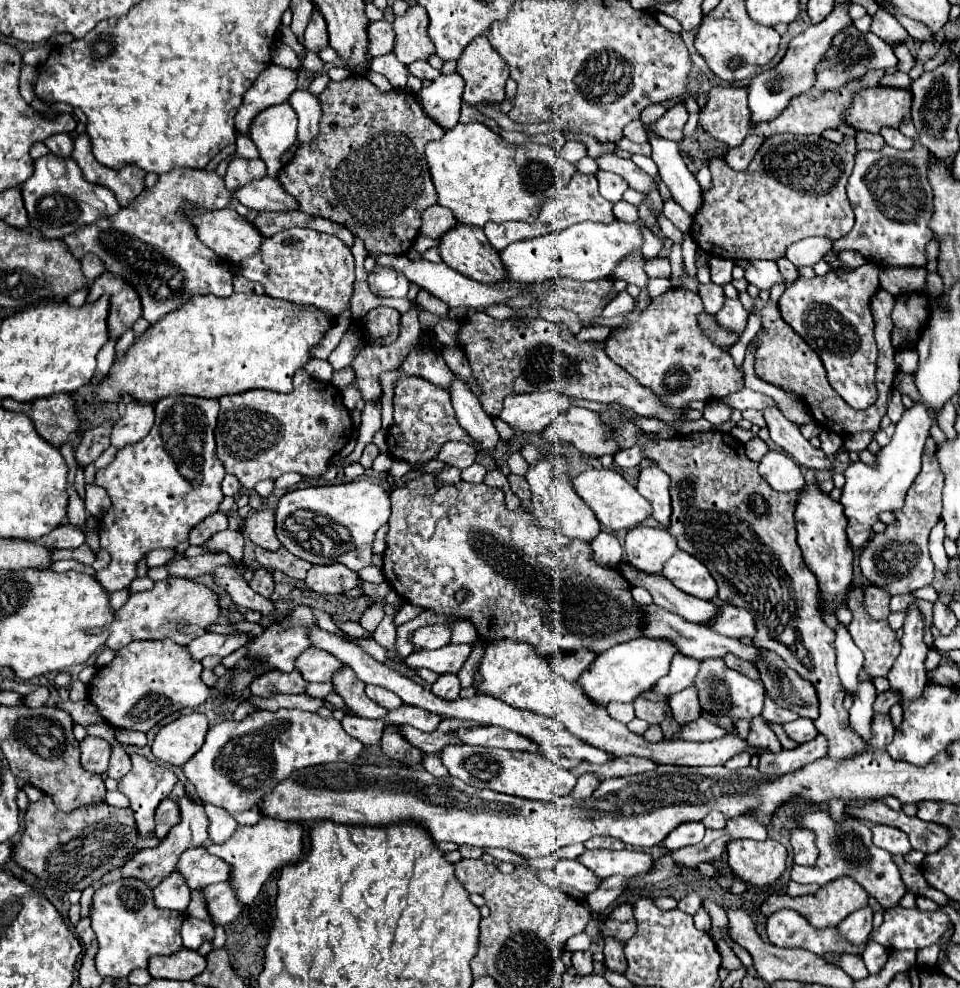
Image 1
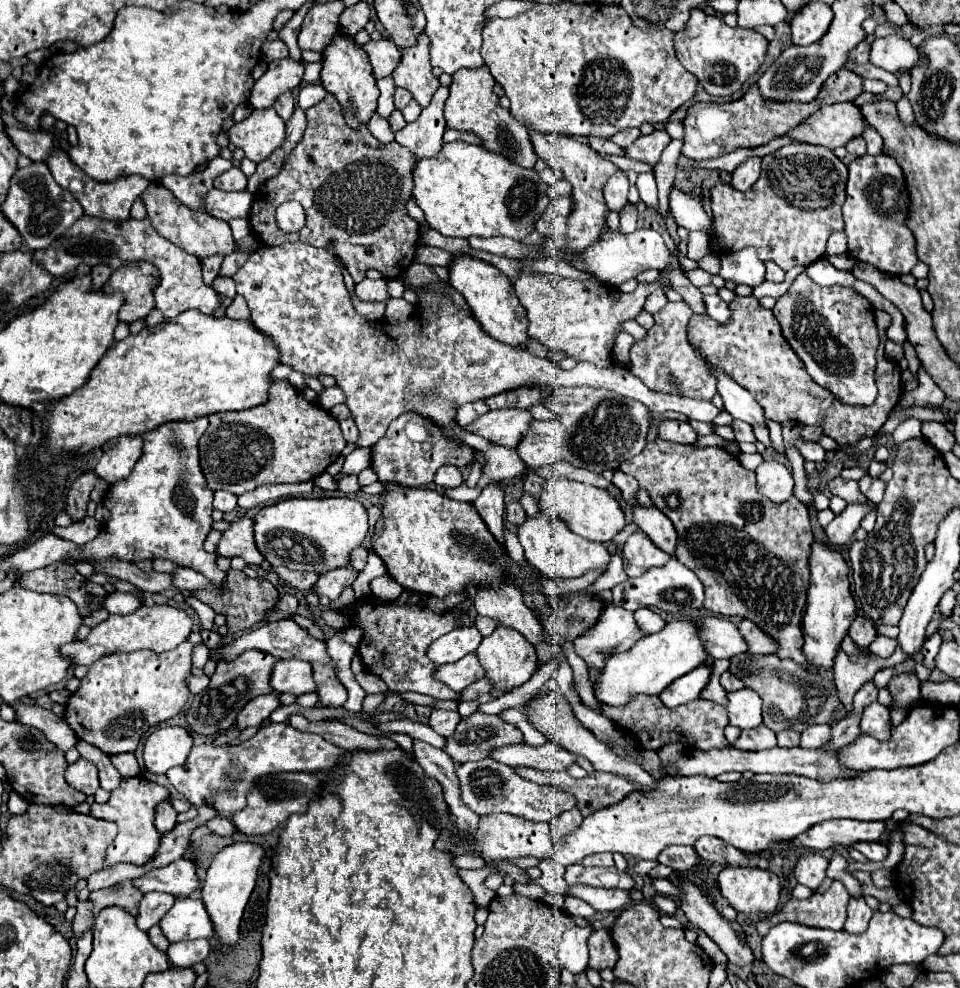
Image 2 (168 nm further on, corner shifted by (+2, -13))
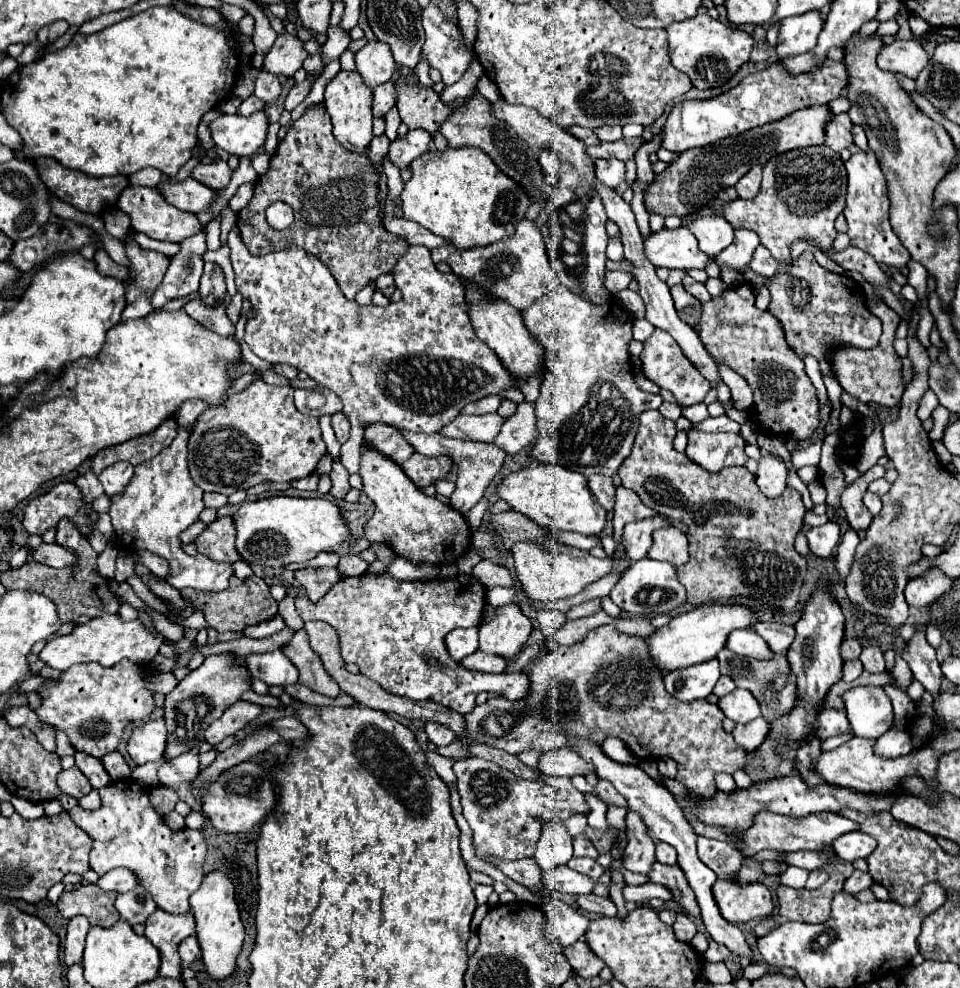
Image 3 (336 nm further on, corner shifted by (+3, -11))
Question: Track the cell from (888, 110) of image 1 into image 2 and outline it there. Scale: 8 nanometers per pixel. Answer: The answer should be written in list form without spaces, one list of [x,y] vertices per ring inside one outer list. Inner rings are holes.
[[[843,102],[819,108],[819,112],[799,124],[799,128],[791,128],[787,138],[835,150],[837,146],[845,146],[851,138],[861,136],[863,128],[867,128],[867,124],[859,108],[851,102]]]

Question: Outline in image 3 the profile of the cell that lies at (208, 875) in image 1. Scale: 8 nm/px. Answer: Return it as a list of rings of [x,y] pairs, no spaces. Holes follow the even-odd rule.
[[[114,868],[108,874],[100,876],[100,880],[96,884],[102,890],[116,890],[116,892],[130,892],[136,886],[140,886],[136,872],[132,872],[128,868]]]

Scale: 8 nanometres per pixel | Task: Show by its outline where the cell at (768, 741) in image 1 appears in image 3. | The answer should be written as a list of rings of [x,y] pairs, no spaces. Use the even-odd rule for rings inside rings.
[[[758,716],[754,722],[736,724],[736,728],[732,730],[732,736],[736,744],[742,746],[746,752],[754,752],[768,738],[768,732],[770,732],[770,724],[762,716]]]

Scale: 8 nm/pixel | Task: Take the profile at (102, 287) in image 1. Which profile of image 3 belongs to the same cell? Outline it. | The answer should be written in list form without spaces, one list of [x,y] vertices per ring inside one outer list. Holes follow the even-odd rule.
[[[136,242],[126,244],[126,256],[130,262],[130,278],[124,282],[126,300],[134,302],[140,296],[152,298],[152,294],[164,280],[170,260],[166,260],[166,256],[160,252],[140,248]]]

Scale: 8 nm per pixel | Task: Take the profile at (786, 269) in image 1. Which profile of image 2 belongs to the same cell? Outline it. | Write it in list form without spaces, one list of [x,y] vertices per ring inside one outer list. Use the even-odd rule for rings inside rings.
[[[767,262],[765,266],[767,266],[765,280],[769,280],[769,282],[781,282],[781,280],[785,278],[785,272],[783,272],[783,270],[781,270],[777,264],[773,264],[773,262]]]

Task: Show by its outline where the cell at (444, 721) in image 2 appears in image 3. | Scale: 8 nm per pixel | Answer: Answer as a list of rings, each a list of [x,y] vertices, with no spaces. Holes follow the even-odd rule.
[[[426,722],[426,734],[428,734],[428,740],[434,742],[436,746],[446,746],[456,738],[456,734],[450,732],[450,728],[440,726],[438,722]]]

